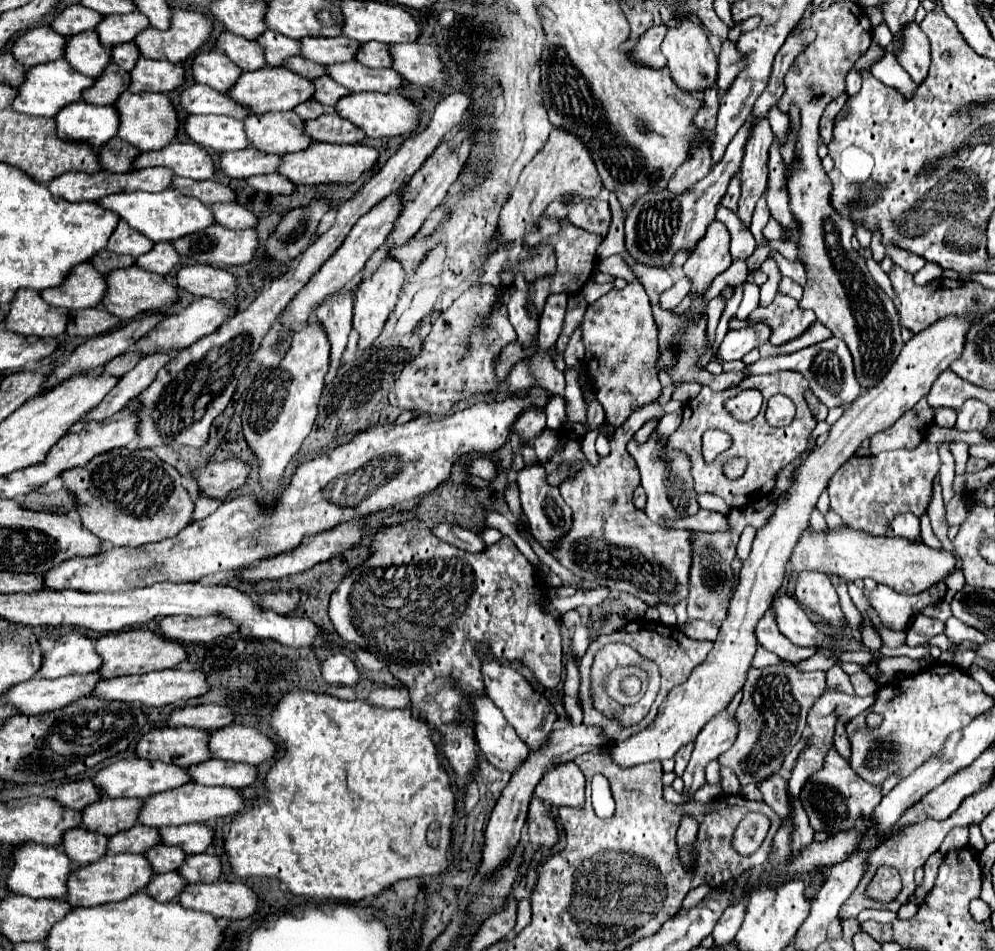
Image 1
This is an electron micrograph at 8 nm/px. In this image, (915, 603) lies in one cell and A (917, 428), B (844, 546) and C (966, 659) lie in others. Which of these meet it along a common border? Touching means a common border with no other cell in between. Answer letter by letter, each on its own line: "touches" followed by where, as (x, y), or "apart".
A: apart
B: touches (908, 594)
C: apart

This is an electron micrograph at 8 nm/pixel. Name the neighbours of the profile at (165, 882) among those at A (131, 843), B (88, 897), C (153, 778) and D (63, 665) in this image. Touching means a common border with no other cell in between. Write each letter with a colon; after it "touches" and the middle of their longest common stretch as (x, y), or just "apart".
A: apart
B: touches (149, 881)
C: apart
D: apart

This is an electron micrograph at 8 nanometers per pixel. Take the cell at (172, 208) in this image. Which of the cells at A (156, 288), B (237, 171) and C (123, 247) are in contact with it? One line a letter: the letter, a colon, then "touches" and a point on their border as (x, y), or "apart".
A: apart
B: apart
C: touches (137, 231)

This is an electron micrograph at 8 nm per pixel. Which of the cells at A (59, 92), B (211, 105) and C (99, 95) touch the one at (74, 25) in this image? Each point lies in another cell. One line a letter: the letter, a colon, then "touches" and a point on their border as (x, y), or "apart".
A: apart
B: apart
C: apart

